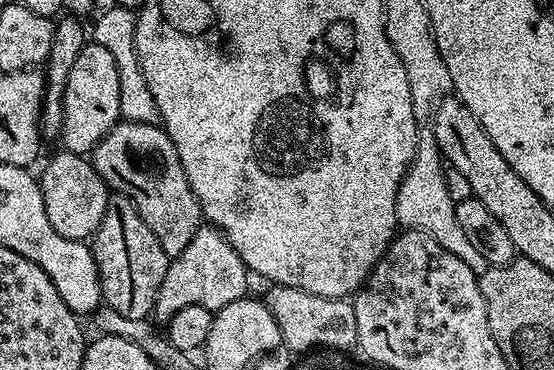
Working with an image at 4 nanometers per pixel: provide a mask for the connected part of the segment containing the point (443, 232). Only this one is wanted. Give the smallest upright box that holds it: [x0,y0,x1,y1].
[395,137,490,272]

